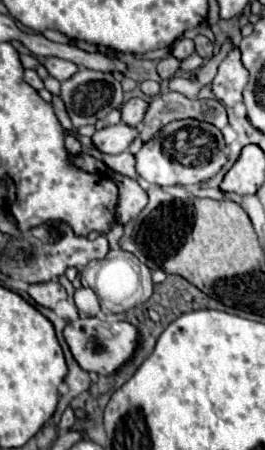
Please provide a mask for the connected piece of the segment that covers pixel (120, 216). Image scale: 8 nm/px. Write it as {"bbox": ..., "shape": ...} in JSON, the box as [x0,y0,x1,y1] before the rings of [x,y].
{"bbox":[111,174,147,224],"shape":[[[111,174],[111,180],[121,188],[119,204],[117,204],[117,222],[127,224],[131,218],[139,216],[147,206],[147,192],[139,186],[137,180],[125,178],[121,174]]]}

